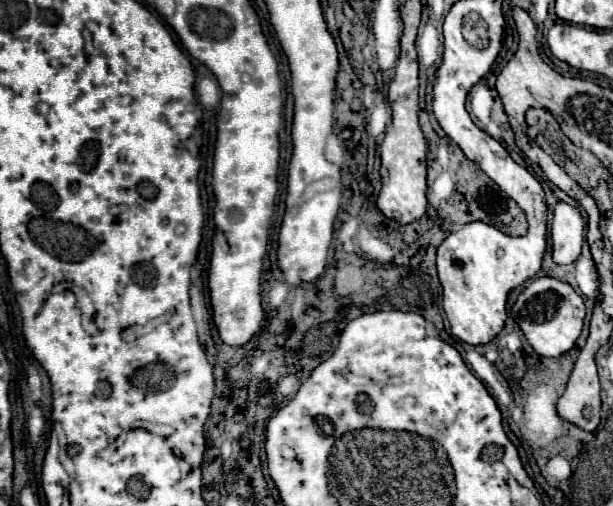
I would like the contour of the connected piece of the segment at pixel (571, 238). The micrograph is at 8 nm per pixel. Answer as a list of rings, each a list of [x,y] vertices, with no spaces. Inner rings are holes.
[[[557,202],[551,222],[551,246],[555,264],[571,264],[581,254],[583,216],[575,206]]]

